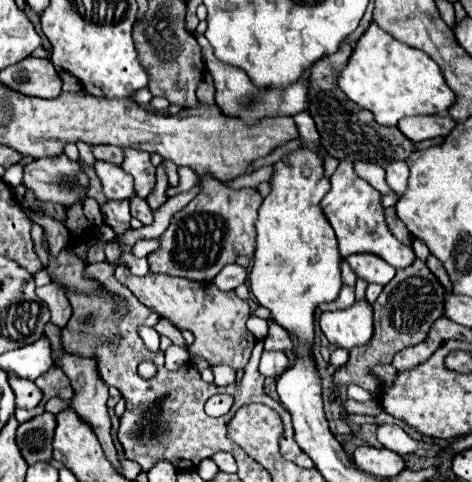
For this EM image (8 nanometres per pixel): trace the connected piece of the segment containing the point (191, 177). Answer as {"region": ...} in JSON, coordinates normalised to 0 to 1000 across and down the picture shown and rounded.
{"region":[[[381,346],[377,351],[377,363],[379,382],[371,392],[354,392],[354,411],[369,407],[369,402],[375,402],[377,398],[394,398],[405,394],[419,378],[419,365],[405,349]]]}

